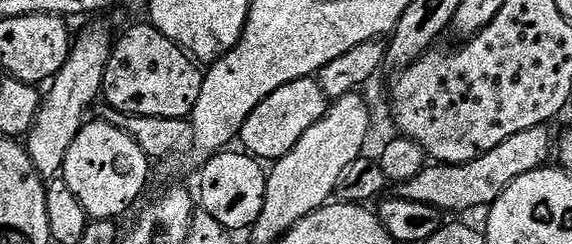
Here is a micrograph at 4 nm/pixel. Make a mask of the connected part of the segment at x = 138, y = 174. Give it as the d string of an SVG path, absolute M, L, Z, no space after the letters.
M103 120L92 121L85 121L74 144L70 146L62 176L66 184L70 184L70 192L74 192L82 208L86 208L89 219L120 220L139 200L148 182L150 160L125 130Z

